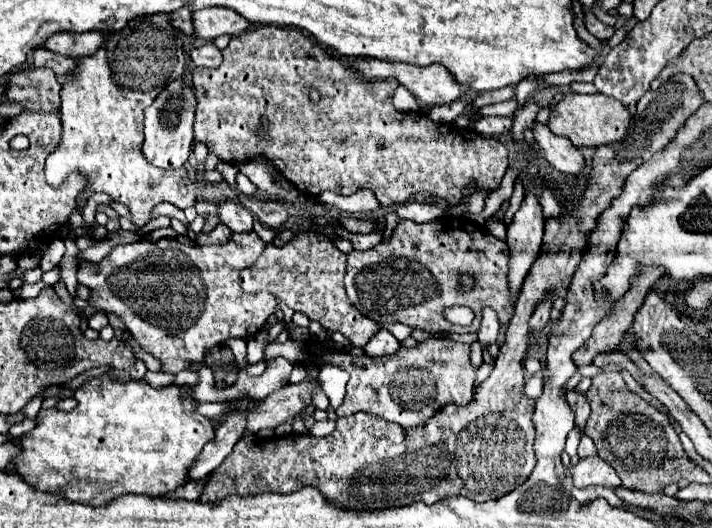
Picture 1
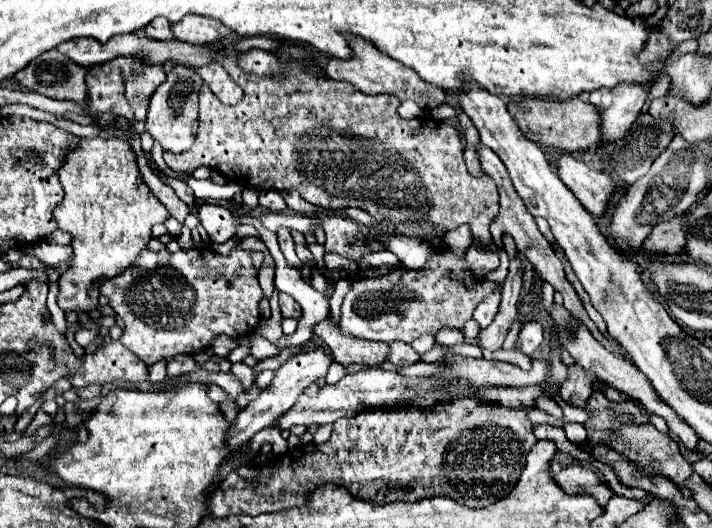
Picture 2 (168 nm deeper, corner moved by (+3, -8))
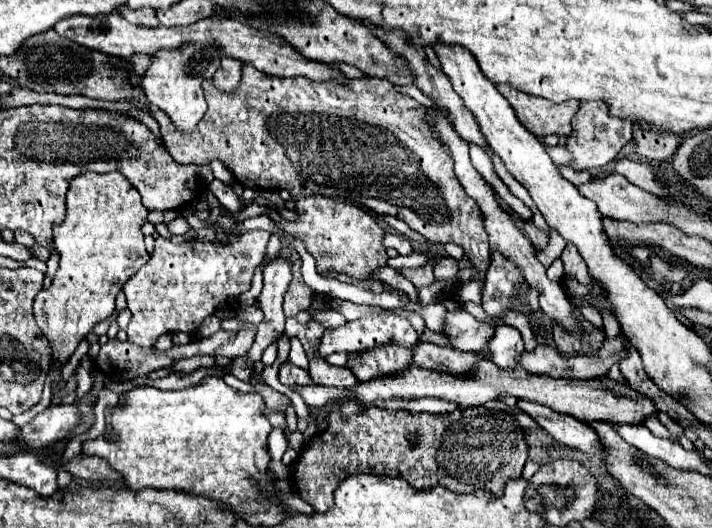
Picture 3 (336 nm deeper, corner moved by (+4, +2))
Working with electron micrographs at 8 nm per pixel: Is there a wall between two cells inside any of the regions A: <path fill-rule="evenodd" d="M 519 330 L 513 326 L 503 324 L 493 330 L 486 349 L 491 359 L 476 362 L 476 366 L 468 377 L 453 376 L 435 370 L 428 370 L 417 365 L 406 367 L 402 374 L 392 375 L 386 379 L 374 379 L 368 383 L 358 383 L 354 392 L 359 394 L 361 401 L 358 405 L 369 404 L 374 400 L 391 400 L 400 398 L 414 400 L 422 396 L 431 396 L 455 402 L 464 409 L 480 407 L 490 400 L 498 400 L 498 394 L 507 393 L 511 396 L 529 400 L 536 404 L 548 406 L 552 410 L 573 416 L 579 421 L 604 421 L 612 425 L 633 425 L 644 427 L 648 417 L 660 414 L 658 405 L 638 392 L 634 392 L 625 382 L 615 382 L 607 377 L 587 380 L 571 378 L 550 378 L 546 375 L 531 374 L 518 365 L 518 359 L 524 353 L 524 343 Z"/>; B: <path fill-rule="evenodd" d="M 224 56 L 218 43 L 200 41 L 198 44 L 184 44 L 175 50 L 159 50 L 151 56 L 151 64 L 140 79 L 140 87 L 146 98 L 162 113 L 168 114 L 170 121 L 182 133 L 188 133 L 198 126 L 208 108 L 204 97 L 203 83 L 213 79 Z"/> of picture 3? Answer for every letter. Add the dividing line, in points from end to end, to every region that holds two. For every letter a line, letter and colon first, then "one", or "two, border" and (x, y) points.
A: two, border (489, 360), (504, 368), (514, 368), (517, 364)
B: one

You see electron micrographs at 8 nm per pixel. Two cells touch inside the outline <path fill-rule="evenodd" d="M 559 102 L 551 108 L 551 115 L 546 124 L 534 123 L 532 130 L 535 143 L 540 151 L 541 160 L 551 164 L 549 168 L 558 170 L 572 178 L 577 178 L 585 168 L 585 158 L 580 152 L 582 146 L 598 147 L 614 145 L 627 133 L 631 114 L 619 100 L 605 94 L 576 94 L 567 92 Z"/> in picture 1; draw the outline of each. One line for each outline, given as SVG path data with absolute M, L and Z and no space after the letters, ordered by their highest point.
M567 92L564 95L551 108L551 115L545 124L549 126L553 134L571 140L571 143L580 149L582 146L614 145L614 143L624 140L631 114L619 100L601 93L576 94L576 92Z
M534 123L532 130L535 143L542 154L541 160L547 160L551 164L549 168L577 178L586 166L580 148L574 146L571 140L553 134L544 123Z

